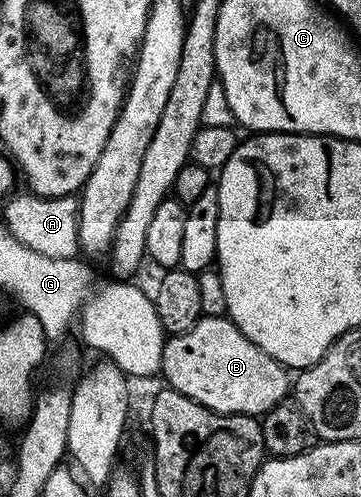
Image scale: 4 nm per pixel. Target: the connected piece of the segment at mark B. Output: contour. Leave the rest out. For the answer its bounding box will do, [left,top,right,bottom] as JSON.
[160,316,291,418]

